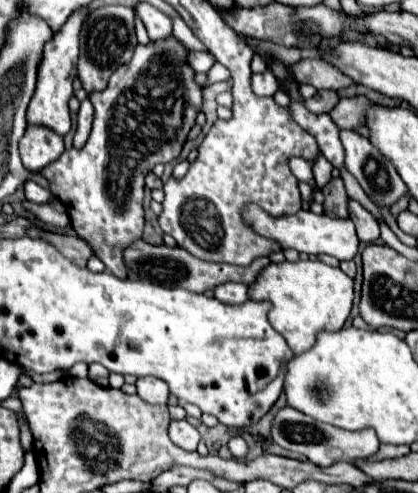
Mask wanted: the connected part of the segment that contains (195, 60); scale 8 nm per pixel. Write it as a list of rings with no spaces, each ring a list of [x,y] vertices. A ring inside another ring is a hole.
[[[190,52],[188,54],[188,64],[196,70],[196,72],[208,72],[214,64],[216,58],[210,52]]]

